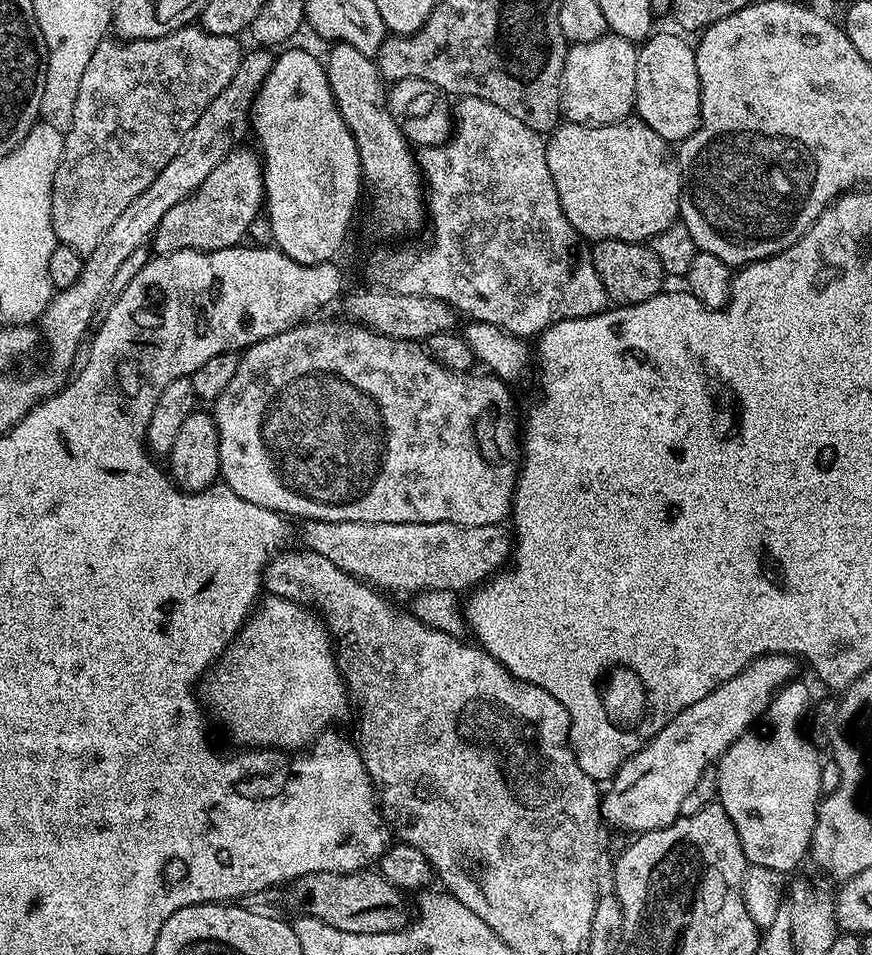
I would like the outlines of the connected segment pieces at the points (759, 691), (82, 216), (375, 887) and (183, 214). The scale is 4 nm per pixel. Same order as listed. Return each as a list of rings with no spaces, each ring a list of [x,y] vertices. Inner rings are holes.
[[[773,652],[760,656],[734,678],[722,682],[722,686],[706,698],[694,702],[694,706],[686,706],[678,718],[671,720],[612,777],[612,789],[609,792],[607,789],[600,801],[605,825],[609,829],[621,828],[631,834],[643,834],[673,824],[681,816],[686,796],[703,781],[700,779],[704,771],[711,764],[713,767],[724,751],[767,713],[777,692],[797,675],[796,664],[791,656]]]
[[[189,26],[174,30],[162,38],[150,38],[149,40],[106,38],[100,43],[98,50],[94,50],[94,58],[90,58],[90,66],[86,66],[86,74],[82,74],[82,83],[78,86],[78,102],[74,102],[74,122],[64,133],[62,158],[58,162],[52,179],[52,225],[59,243],[70,246],[75,252],[87,254],[94,250],[94,246],[98,246],[98,242],[102,242],[102,234],[106,234],[106,230],[110,230],[110,226],[117,220],[118,214],[122,214],[122,210],[126,210],[126,206],[130,206],[130,202],[134,202],[134,198],[138,198],[138,194],[142,194],[146,190],[146,186],[150,186],[150,182],[154,182],[154,178],[158,178],[162,166],[166,166],[170,162],[170,158],[174,158],[174,154],[178,154],[178,150],[184,145],[184,139],[190,134],[194,122],[198,122],[202,110],[206,110],[206,106],[210,106],[210,102],[214,102],[214,98],[218,98],[218,94],[222,94],[222,90],[226,90],[226,86],[230,86],[230,80],[234,78],[234,74],[238,74],[242,55],[240,42],[235,36],[210,34],[205,28]]]
[[[376,870],[358,872],[315,872],[295,881],[294,892],[308,903],[307,915],[334,926],[334,930],[346,930],[350,934],[386,934],[402,932],[410,923],[405,893],[395,888]]]
[[[245,146],[237,147],[198,186],[190,198],[178,202],[174,210],[166,210],[166,218],[158,222],[150,241],[155,255],[165,256],[182,250],[213,252],[237,247],[248,236],[248,228],[256,216],[261,215],[266,204],[264,195],[264,169],[255,151]],[[156,247],[156,249],[154,248]]]

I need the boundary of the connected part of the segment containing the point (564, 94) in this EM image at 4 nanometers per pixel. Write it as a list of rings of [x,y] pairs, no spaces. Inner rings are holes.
[[[606,34],[594,42],[571,45],[560,79],[560,110],[569,124],[613,124],[633,115],[634,70],[637,45],[633,41]]]

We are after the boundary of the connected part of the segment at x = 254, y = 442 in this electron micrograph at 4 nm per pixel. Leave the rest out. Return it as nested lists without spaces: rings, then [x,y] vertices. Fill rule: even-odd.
[[[313,319],[311,322],[305,322],[296,325],[296,327],[277,332],[269,340],[260,340],[257,344],[247,345],[243,349],[240,357],[240,365],[237,373],[234,374],[230,386],[222,390],[222,394],[214,402],[214,419],[218,438],[220,439],[220,480],[234,494],[240,498],[246,498],[248,502],[254,502],[256,506],[269,508],[275,512],[283,514],[285,517],[300,516],[309,520],[325,520],[326,522],[450,522],[451,524],[461,524],[462,526],[490,526],[491,524],[503,525],[512,515],[512,499],[516,497],[516,482],[520,478],[522,467],[522,420],[516,417],[516,400],[512,397],[512,392],[508,389],[509,385],[501,380],[499,376],[483,374],[461,374],[452,372],[449,368],[444,368],[438,361],[429,354],[427,347],[423,343],[414,340],[399,340],[390,338],[372,331],[371,328],[365,328],[363,324],[355,322],[343,322],[339,324],[336,320]]]

